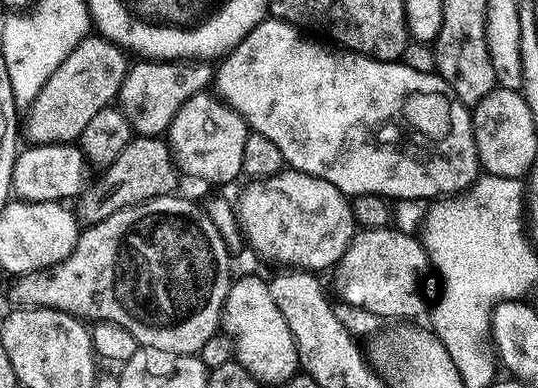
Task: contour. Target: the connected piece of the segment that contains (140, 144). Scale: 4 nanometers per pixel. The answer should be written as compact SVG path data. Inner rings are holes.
M136 136L122 148L118 160L114 164L103 167L100 179L96 183L85 185L74 202L74 213L85 227L98 224L114 212L125 210L131 206L141 206L152 198L164 197L173 193L179 173L171 159L171 149L158 136Z

